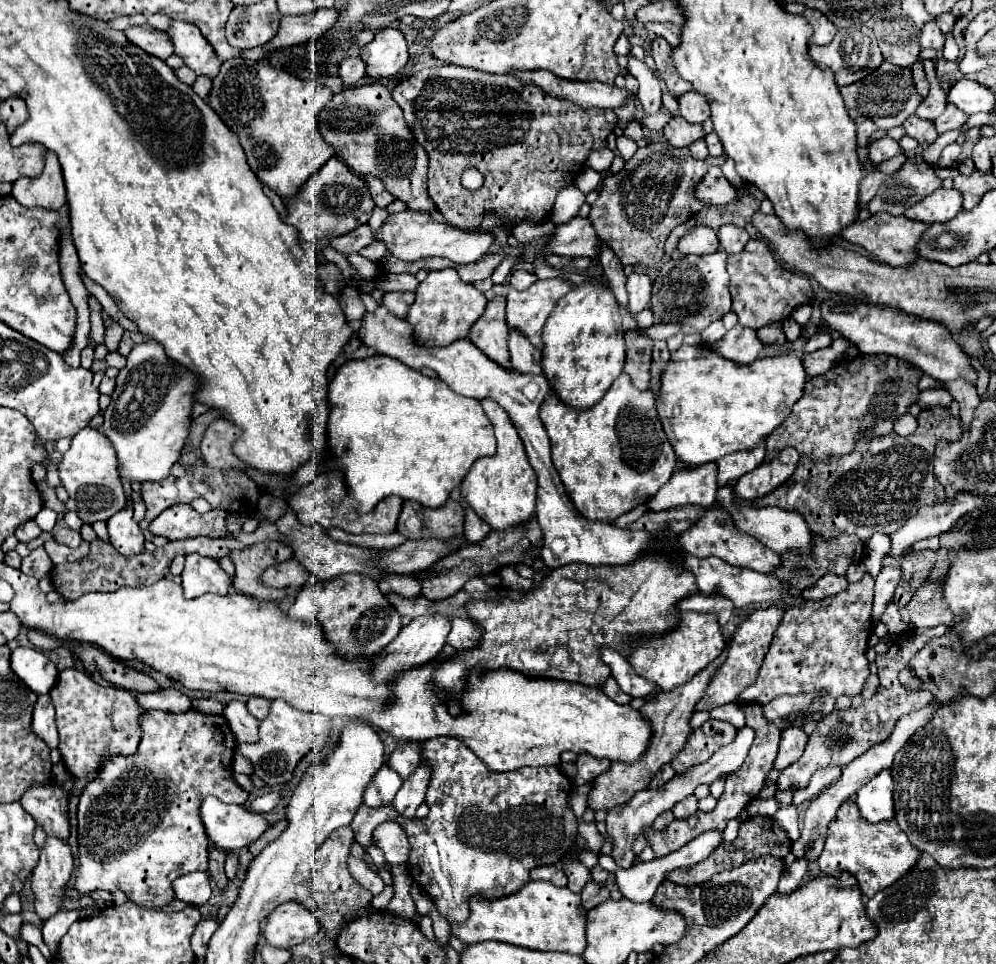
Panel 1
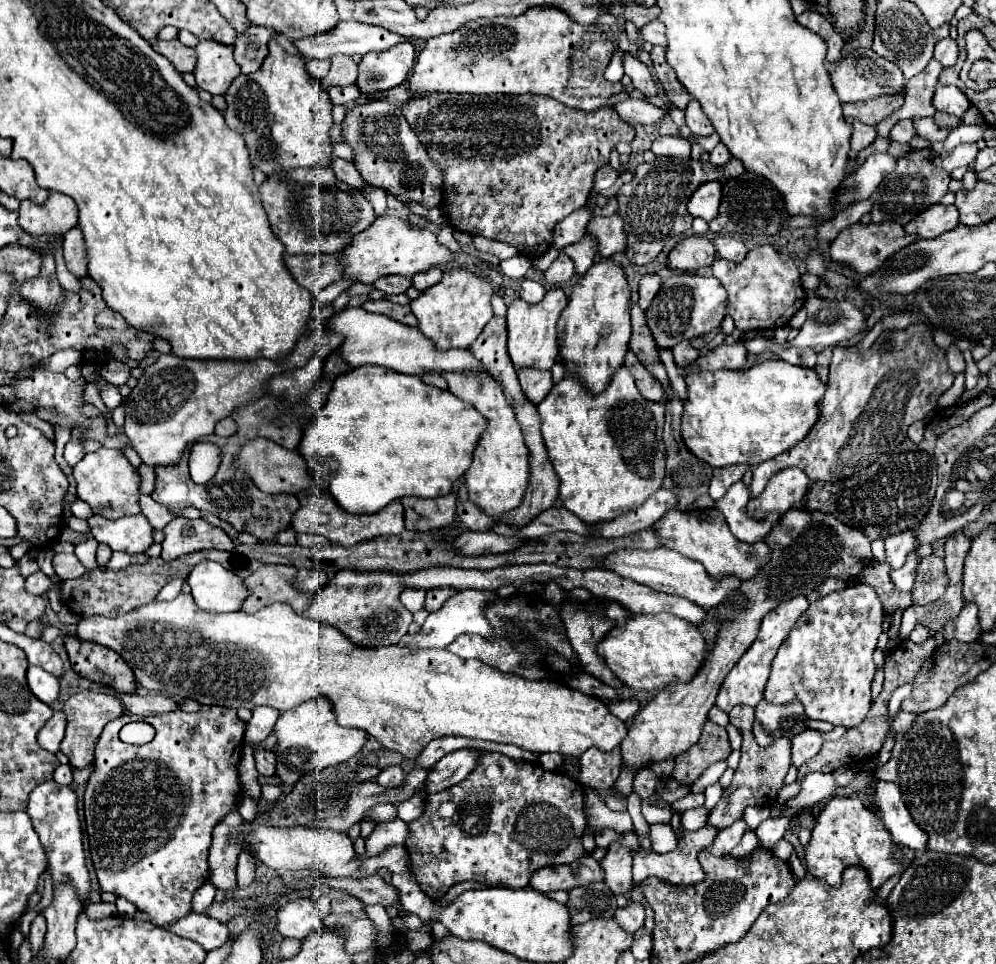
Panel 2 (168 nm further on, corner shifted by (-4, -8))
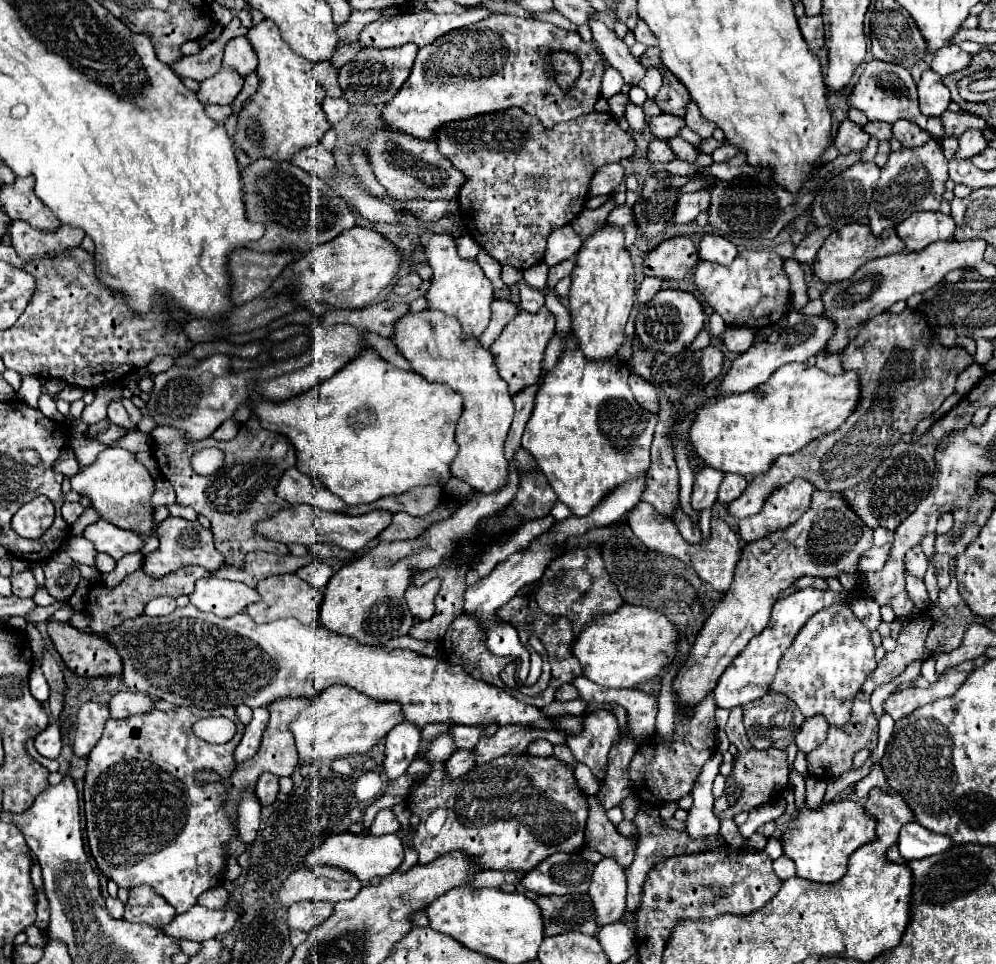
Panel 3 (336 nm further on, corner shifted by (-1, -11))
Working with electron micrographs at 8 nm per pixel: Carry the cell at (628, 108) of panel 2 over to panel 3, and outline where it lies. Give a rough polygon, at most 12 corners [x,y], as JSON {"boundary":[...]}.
{"boundary":[[660,112],[648,126],[656,138],[670,140],[684,126],[680,116]]}

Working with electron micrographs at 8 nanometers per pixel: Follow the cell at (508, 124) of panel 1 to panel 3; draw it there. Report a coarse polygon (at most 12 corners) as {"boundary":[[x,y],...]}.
{"boundary":[[522,108],[436,132],[468,234],[526,270],[596,168],[632,156],[608,112]]}

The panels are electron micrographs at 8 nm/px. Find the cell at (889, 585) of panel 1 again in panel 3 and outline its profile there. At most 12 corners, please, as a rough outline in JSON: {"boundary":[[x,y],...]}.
{"boundary":[[922,548],[906,554],[906,574],[924,578],[928,558]]}

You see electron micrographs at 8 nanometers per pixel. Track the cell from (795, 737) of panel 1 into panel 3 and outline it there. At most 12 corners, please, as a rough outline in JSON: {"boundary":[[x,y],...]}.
{"boundary":[[822,716],[806,720],[796,736],[798,750],[812,752],[826,740]]}

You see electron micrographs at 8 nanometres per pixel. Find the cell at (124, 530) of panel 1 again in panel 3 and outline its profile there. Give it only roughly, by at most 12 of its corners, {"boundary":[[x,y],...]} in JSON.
{"boundary":[[106,520],[84,530],[98,552],[114,560],[138,552],[144,538]]}

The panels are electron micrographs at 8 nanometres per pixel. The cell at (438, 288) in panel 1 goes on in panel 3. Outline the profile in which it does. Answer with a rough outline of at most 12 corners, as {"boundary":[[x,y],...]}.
{"boundary":[[424,234],[434,270],[426,310],[458,318],[478,338],[490,322],[492,282],[462,260],[450,234]]}

